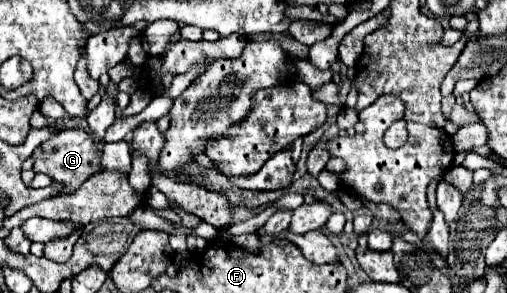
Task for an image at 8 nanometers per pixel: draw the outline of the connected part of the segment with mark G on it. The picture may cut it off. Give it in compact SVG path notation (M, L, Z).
M62 130L60 136L54 136L52 140L46 140L44 144L40 144L34 154L34 172L44 172L48 176L54 178L54 182L62 182L64 192L72 192L72 188L78 188L84 180L88 180L88 176L92 176L94 172L100 170L100 156L102 152L96 148L92 136L84 130Z

